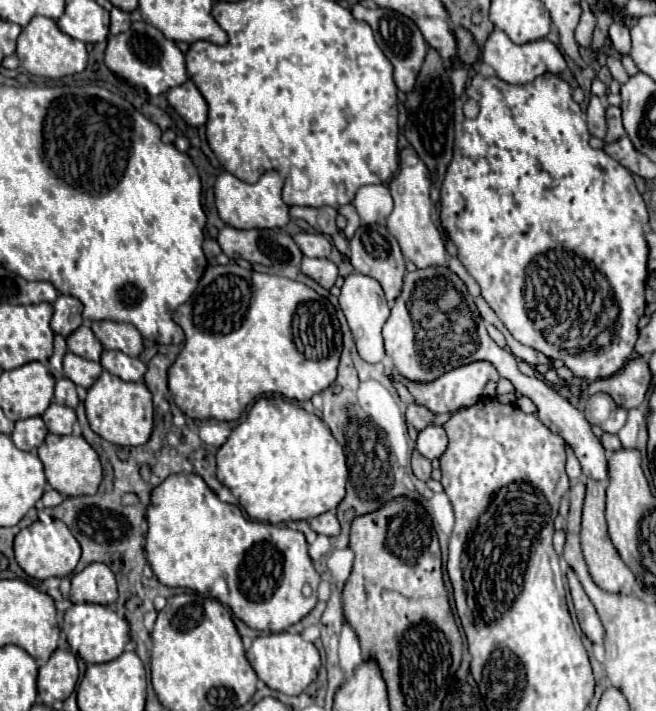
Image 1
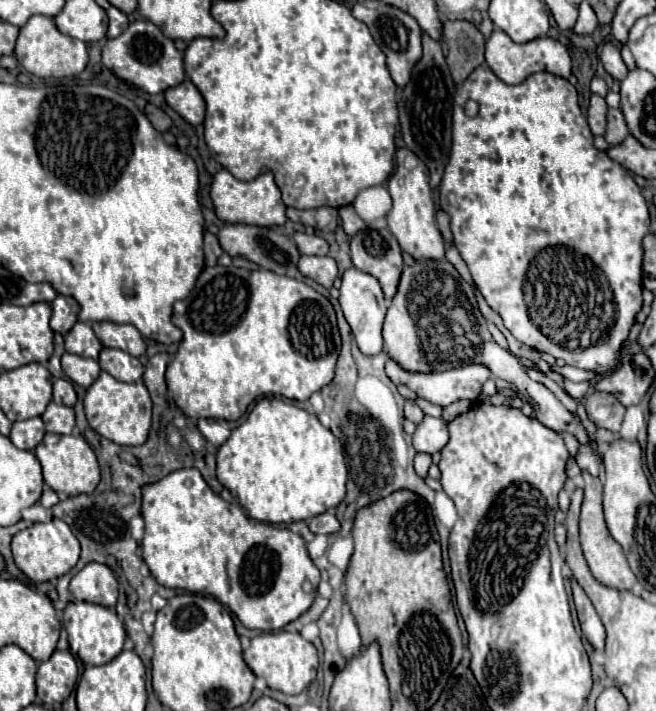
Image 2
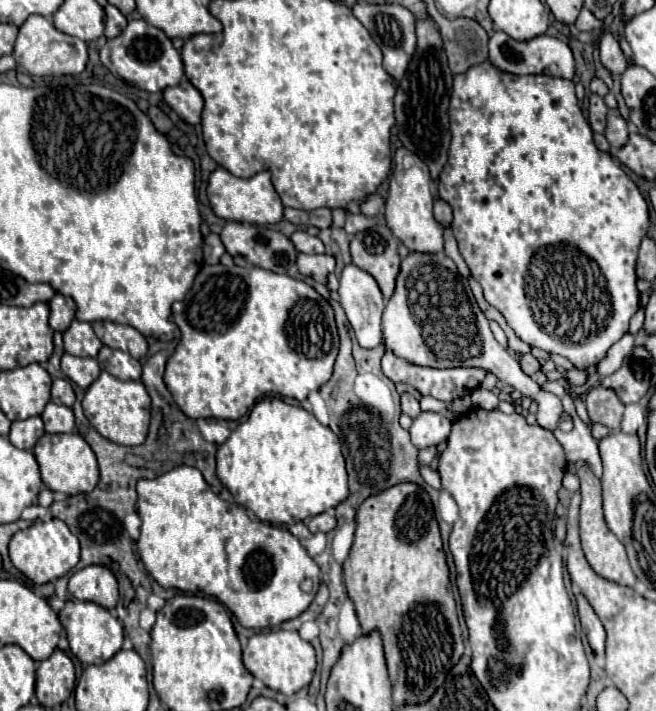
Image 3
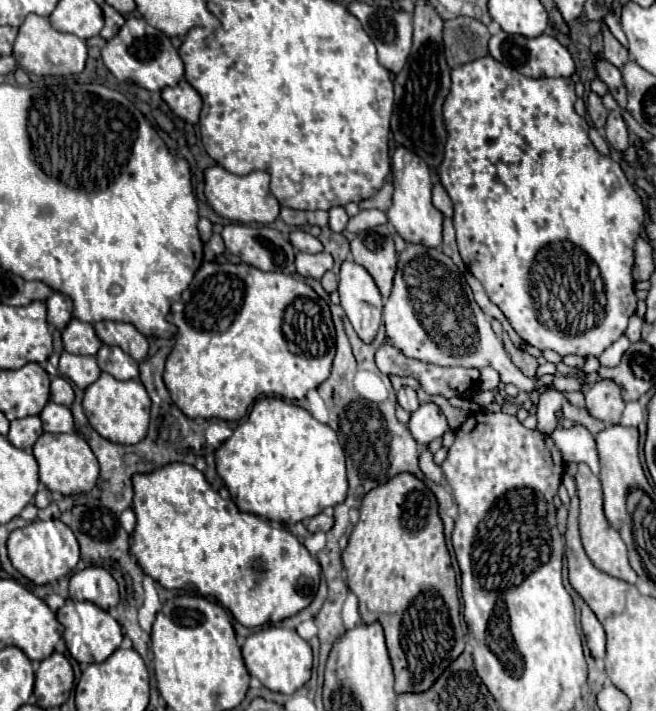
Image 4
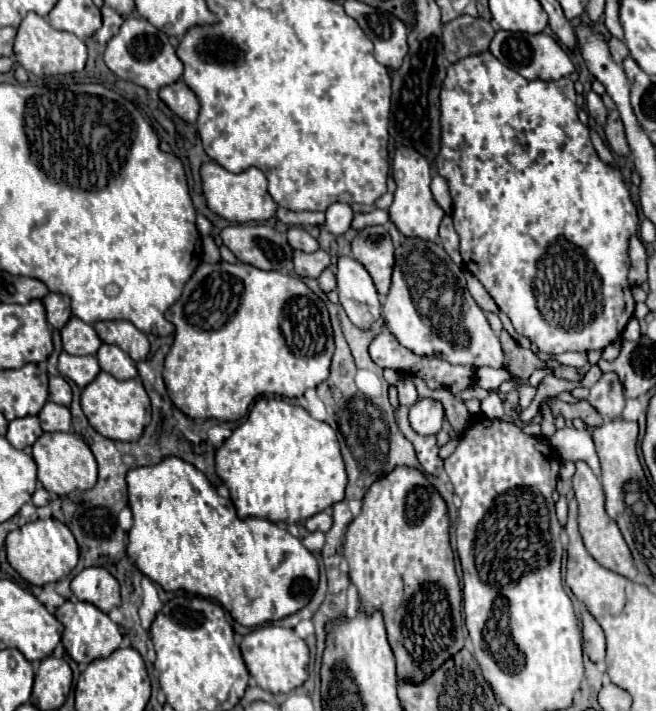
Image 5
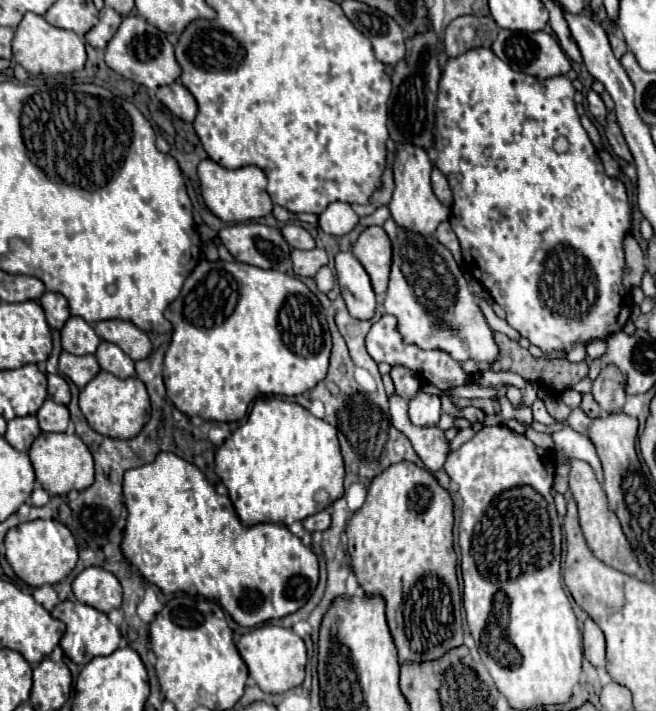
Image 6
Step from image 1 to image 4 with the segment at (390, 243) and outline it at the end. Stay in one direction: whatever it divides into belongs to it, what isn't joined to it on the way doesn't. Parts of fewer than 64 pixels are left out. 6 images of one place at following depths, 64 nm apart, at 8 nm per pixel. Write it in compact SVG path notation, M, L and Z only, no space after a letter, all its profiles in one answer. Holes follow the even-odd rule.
M382 224L356 234L356 238L350 242L350 250L354 262L364 266L372 274L382 298L388 298L398 264L394 234L390 232L390 228Z

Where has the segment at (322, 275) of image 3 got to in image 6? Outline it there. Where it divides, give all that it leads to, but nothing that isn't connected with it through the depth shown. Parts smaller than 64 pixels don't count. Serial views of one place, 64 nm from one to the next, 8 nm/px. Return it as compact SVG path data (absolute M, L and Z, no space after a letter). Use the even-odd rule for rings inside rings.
M292 250L292 264L296 276L316 276L316 272L328 264L328 256L324 250Z

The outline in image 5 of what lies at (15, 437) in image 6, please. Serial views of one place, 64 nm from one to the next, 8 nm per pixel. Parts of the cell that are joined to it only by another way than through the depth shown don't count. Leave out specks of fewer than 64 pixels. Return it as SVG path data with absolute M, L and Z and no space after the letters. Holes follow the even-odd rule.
M24 416L10 422L6 438L14 448L28 450L38 440L40 434L42 434L42 428L40 428L38 416Z

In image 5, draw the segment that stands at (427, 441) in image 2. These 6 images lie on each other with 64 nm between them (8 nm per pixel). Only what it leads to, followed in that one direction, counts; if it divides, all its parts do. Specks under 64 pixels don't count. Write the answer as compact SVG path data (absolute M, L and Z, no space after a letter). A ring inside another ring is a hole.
M420 398L410 408L408 418L410 418L410 426L414 428L416 434L420 434L420 436L434 436L434 434L438 434L442 430L444 410L442 410L440 402Z

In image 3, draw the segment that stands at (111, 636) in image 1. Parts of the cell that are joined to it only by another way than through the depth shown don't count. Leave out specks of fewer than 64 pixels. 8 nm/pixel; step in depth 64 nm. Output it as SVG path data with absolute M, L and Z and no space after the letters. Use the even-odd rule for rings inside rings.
M68 600L64 610L60 610L60 622L66 626L66 636L70 642L72 654L84 664L104 664L110 660L120 648L124 640L124 628L116 616L112 616L106 608L92 604L92 602L80 602L80 600Z

